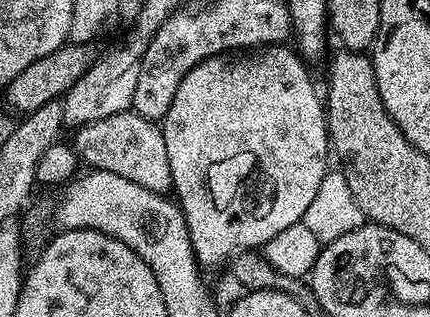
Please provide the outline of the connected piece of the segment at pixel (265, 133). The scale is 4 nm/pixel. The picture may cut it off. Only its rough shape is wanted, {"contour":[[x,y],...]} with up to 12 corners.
{"contour":[[289,46],[212,56],[159,127],[202,269],[304,221],[330,167]]}

